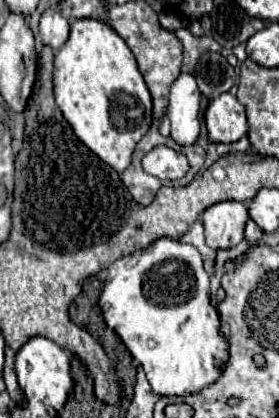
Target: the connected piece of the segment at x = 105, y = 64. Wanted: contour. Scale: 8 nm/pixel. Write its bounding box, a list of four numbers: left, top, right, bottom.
[55,19,151,173]

